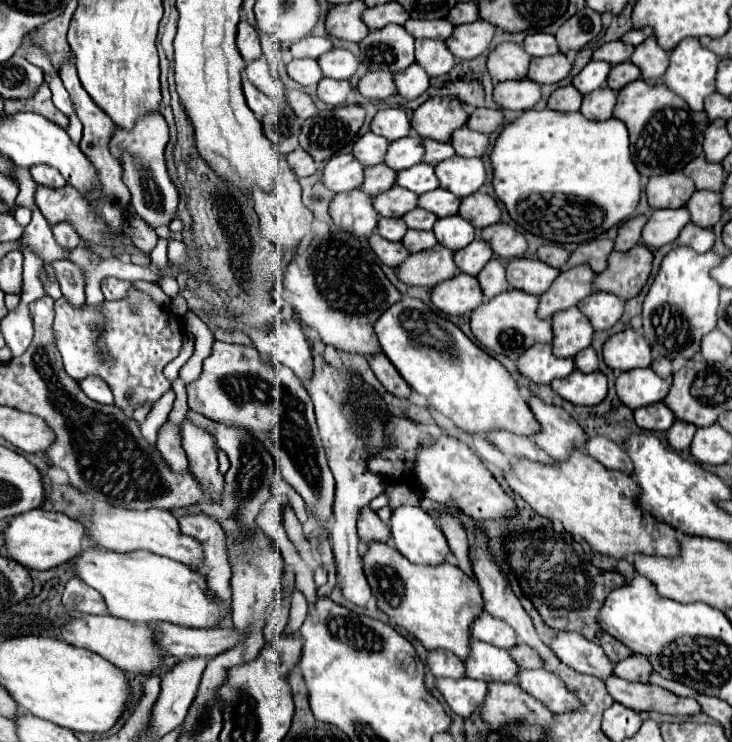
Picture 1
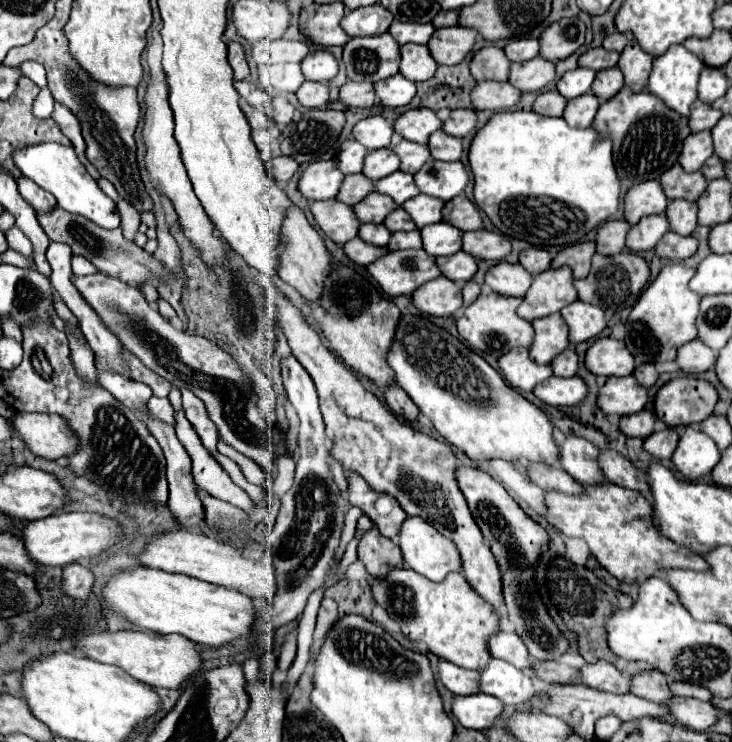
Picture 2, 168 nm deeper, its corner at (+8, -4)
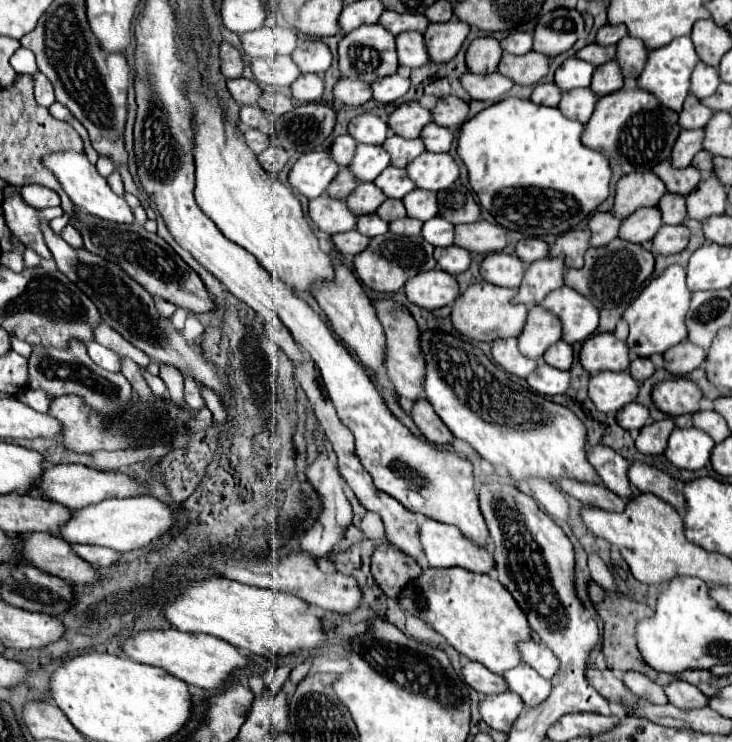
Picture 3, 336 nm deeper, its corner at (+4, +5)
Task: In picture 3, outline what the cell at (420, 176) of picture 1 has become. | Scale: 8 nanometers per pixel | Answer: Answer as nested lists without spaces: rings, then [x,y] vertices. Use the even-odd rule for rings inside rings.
[[[386,167],[378,177],[376,177],[376,187],[380,187],[384,191],[386,197],[392,199],[402,199],[406,193],[410,193],[416,185],[408,179],[406,169],[398,169],[398,167]]]

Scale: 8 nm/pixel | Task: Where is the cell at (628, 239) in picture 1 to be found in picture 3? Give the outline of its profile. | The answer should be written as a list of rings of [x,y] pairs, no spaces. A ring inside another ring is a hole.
[[[594,213],[588,221],[588,229],[592,231],[590,247],[602,247],[608,245],[612,239],[618,237],[620,219],[616,219],[612,213]]]

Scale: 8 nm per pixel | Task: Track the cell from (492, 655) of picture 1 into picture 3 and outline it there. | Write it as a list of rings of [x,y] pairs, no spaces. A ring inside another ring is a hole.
[[[520,663],[514,669],[508,669],[504,673],[504,679],[508,683],[508,687],[518,693],[526,705],[536,707],[540,705],[548,695],[550,695],[550,681],[544,679],[542,675],[538,675],[530,665]]]

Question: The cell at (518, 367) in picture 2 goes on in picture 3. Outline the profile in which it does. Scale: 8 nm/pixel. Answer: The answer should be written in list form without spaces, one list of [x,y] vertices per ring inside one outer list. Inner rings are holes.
[[[496,339],[492,343],[492,357],[504,371],[508,371],[516,377],[528,377],[538,365],[536,361],[524,357],[518,351],[516,339]]]

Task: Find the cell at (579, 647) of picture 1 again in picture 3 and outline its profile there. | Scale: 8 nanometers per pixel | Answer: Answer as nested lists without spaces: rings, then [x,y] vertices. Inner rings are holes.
[[[636,671],[624,673],[624,685],[640,699],[648,699],[650,703],[668,703],[668,697],[664,695],[664,687],[656,685],[642,673],[636,673]]]

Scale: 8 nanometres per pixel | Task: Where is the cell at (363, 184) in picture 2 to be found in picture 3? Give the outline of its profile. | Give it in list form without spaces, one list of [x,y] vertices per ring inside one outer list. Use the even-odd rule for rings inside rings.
[[[342,167],[342,169],[338,171],[336,179],[328,185],[326,195],[334,197],[334,199],[346,199],[346,197],[356,189],[356,185],[358,185],[358,181],[356,181],[354,175],[350,173],[350,169],[348,169],[348,167]]]

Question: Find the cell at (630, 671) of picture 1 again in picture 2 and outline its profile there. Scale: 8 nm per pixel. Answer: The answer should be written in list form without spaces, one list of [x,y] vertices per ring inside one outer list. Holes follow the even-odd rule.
[[[658,670],[640,672],[630,678],[630,692],[644,700],[664,704],[668,698],[672,698],[672,692],[668,690],[668,682],[670,680]]]

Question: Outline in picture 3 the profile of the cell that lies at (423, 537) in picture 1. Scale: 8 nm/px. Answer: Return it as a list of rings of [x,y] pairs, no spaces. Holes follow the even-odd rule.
[[[426,519],[420,525],[420,541],[430,567],[466,567],[472,573],[492,573],[494,557],[484,547],[476,547],[458,527]]]

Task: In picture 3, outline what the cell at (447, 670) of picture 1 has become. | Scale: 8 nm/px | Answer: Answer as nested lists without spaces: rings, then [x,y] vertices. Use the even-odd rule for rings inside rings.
[[[468,663],[464,669],[464,679],[466,683],[476,689],[478,693],[484,693],[484,695],[498,695],[498,693],[504,693],[508,691],[508,685],[504,683],[504,677],[502,675],[496,675],[492,671],[488,671],[484,665],[480,663]]]

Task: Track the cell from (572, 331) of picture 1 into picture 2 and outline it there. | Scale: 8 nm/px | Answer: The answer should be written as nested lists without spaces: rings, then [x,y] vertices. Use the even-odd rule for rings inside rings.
[[[550,314],[550,316],[544,316],[544,318],[538,318],[532,322],[534,326],[534,342],[530,346],[530,358],[538,364],[550,364],[550,360],[554,360],[560,352],[564,352],[568,346],[570,346],[570,340],[568,340],[568,326],[564,322],[564,318],[560,314]]]

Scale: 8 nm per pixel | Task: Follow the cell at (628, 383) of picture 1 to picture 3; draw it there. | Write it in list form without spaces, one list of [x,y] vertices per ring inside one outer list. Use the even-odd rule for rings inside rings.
[[[602,371],[592,375],[588,383],[588,397],[602,413],[618,411],[626,403],[632,403],[636,395],[638,395],[638,381],[634,381],[628,371],[622,373]]]

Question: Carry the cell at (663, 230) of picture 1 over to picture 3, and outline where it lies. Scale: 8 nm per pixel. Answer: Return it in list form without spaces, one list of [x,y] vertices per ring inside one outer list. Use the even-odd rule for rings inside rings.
[[[656,207],[636,209],[628,219],[622,221],[618,237],[630,243],[646,243],[656,235],[660,225],[662,225],[662,217]]]

